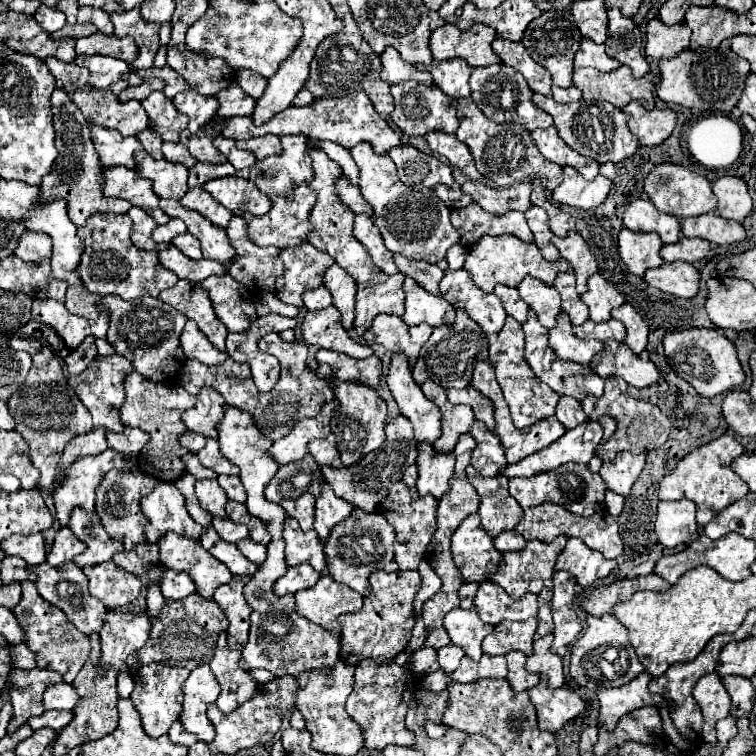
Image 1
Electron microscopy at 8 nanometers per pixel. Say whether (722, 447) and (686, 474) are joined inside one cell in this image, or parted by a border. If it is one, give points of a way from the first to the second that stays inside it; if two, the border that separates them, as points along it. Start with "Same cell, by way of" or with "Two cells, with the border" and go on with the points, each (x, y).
Same cell, by way of (701, 454)

